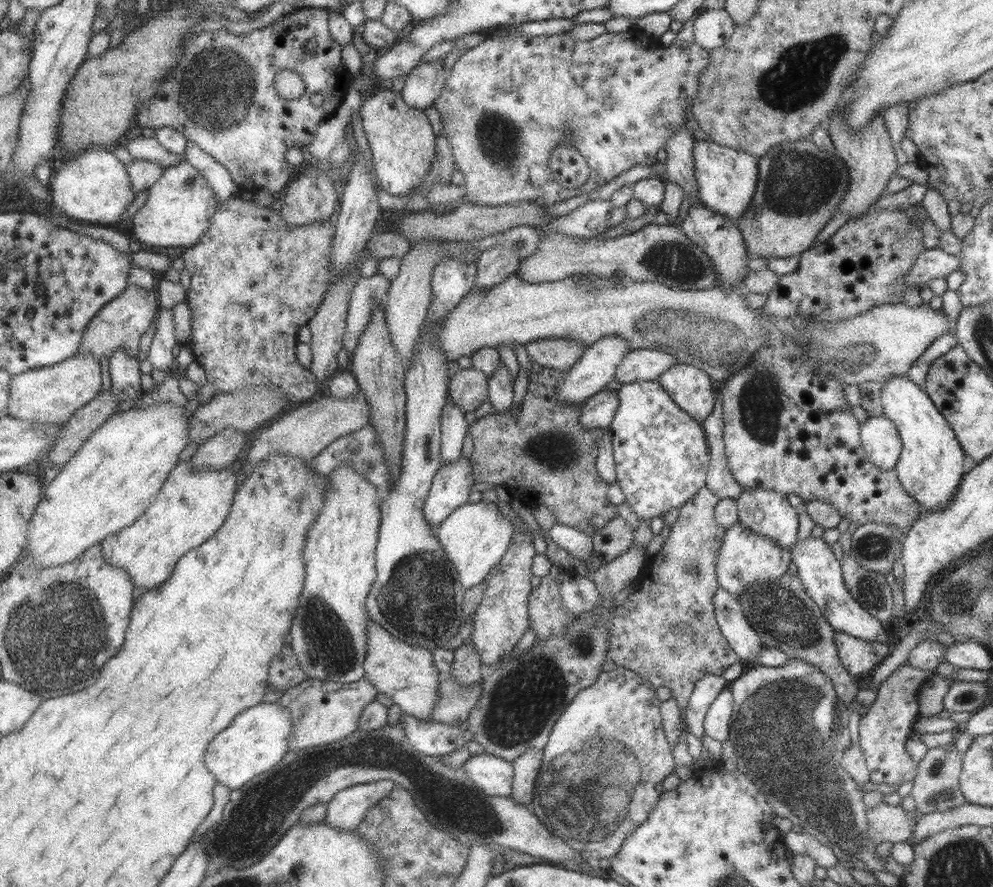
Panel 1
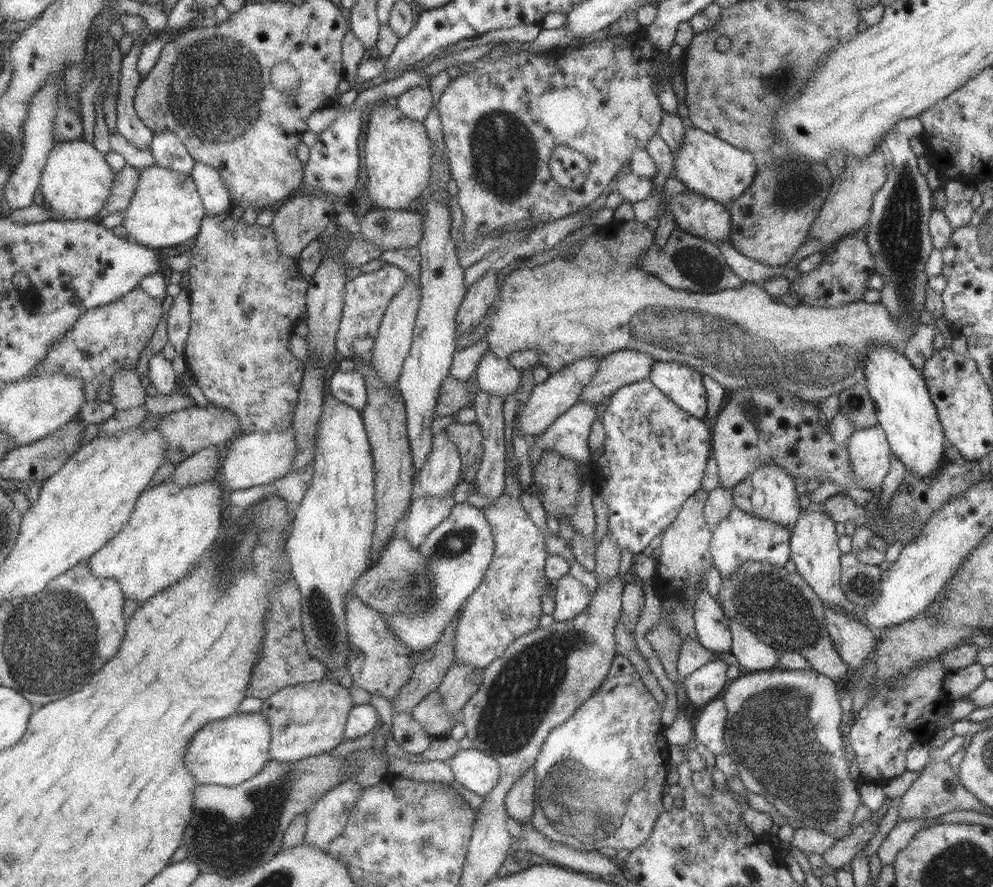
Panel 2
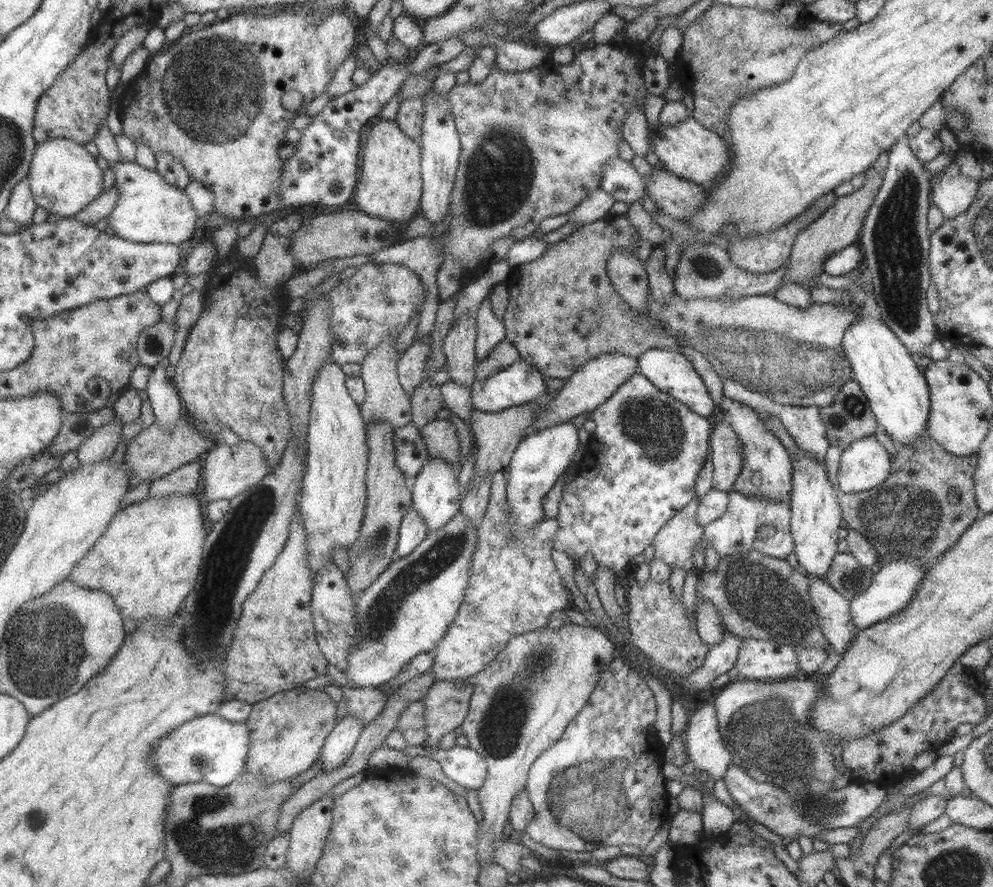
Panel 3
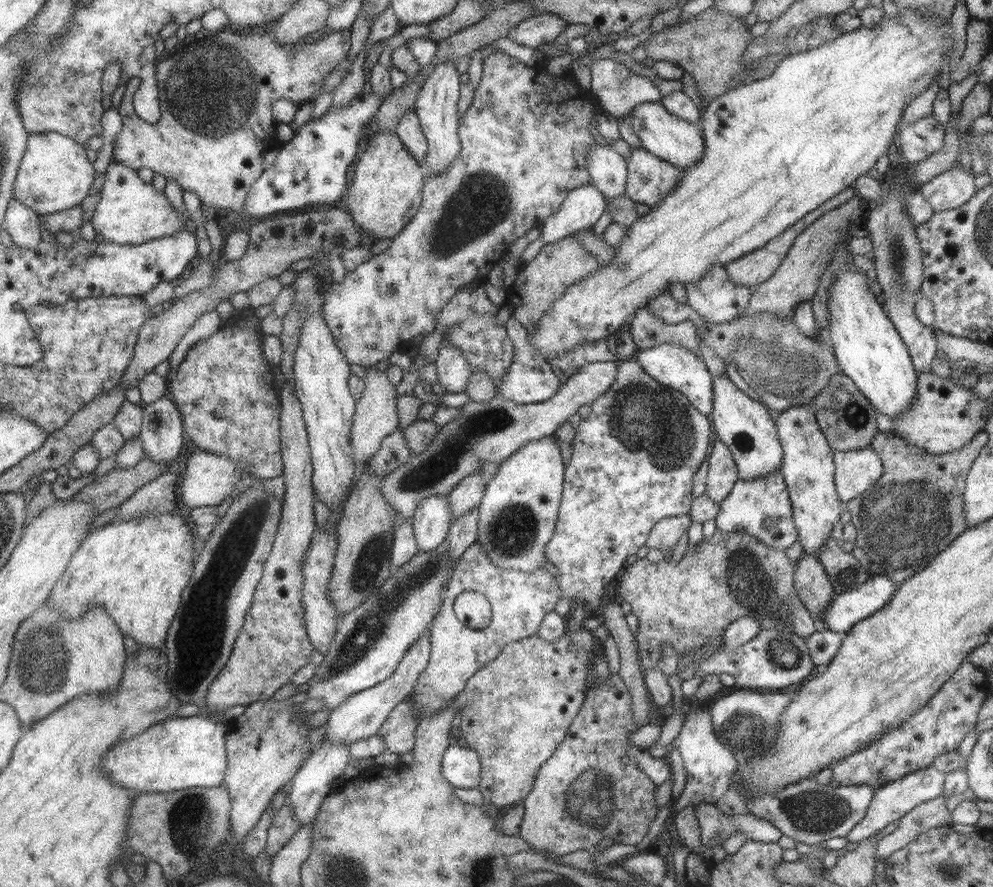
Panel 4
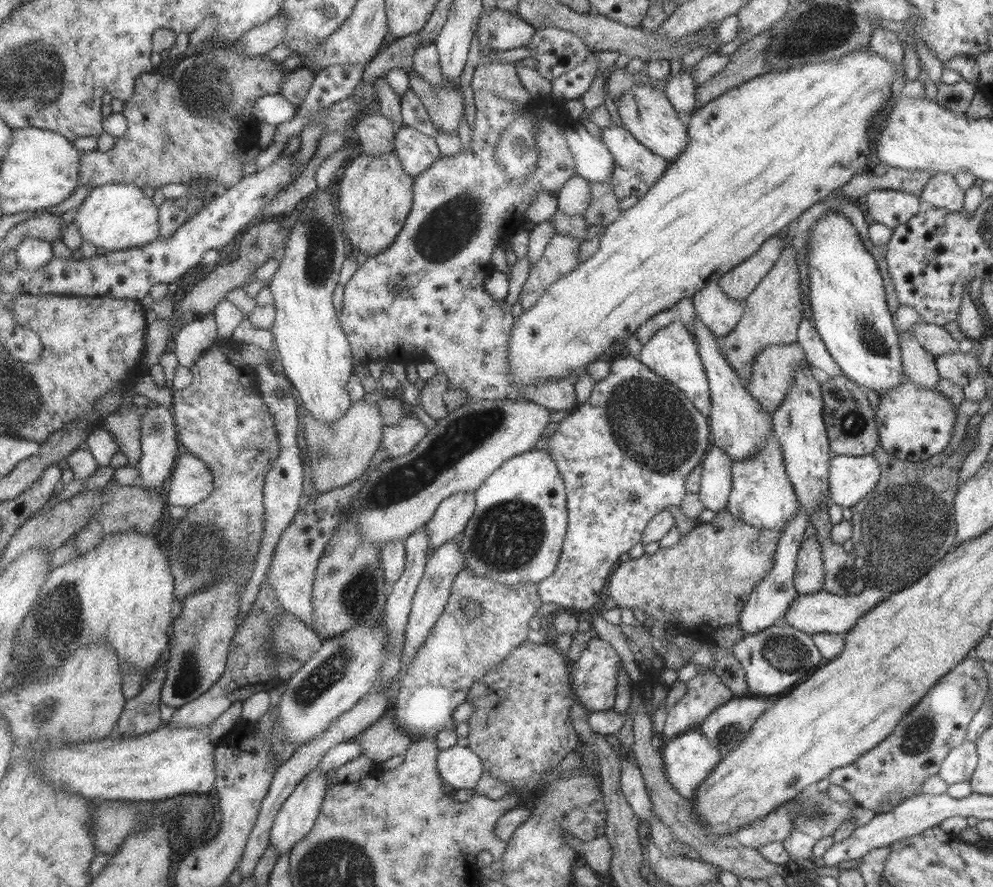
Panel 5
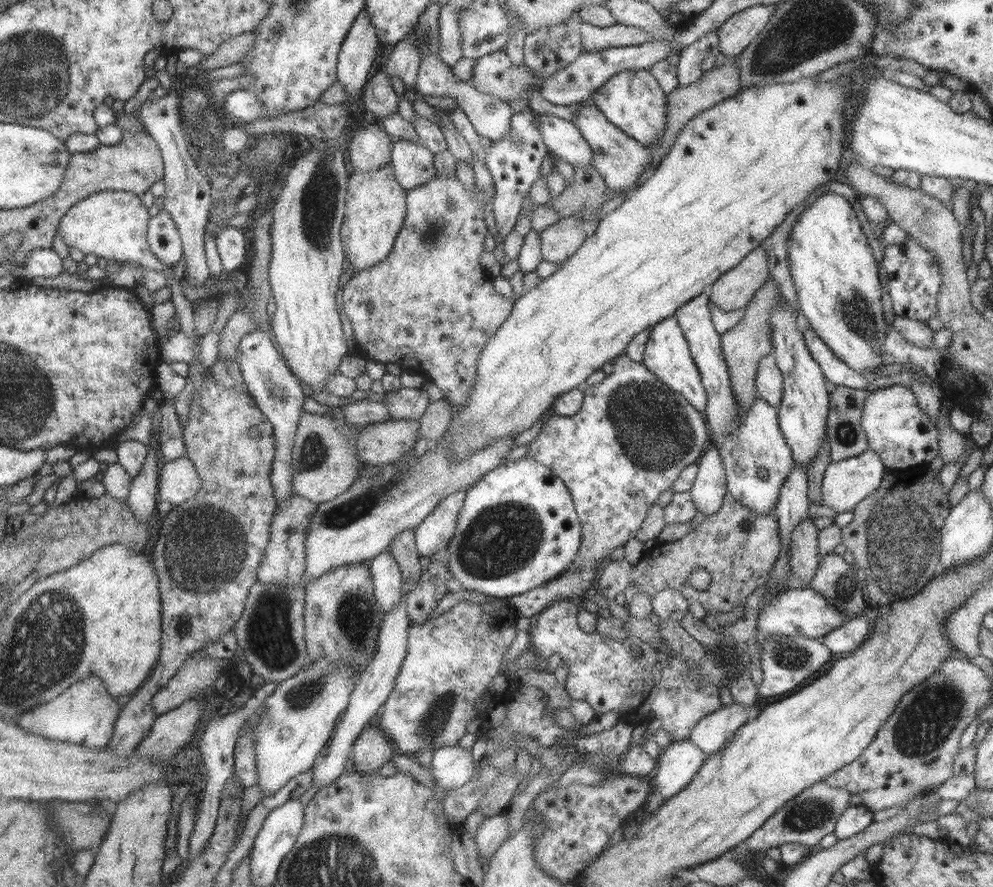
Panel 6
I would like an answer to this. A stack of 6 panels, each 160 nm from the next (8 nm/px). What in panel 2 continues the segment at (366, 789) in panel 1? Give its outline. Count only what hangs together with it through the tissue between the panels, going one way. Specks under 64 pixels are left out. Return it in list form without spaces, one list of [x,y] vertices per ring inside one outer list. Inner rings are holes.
[[[353,778],[332,788],[307,813],[307,835],[304,843],[313,848],[328,850],[335,839],[343,835],[351,811],[365,791],[366,787]]]

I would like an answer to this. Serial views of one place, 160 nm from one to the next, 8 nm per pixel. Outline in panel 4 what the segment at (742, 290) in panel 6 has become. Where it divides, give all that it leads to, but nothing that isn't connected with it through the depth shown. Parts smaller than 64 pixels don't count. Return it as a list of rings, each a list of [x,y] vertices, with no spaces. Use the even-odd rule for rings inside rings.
[[[851,186],[844,188],[841,192],[838,192],[835,196],[832,196],[829,200],[826,200],[812,210],[805,216],[802,216],[801,220],[798,220],[795,224],[792,224],[789,228],[786,228],[781,234],[774,236],[771,240],[767,241],[761,248],[756,248],[753,252],[748,252],[739,258],[733,259],[724,265],[725,272],[731,282],[737,284],[747,285],[754,287],[761,284],[764,280],[767,280],[779,266],[779,263],[786,257],[789,247],[793,244],[793,239],[806,227],[809,226],[814,220],[817,220],[824,212],[837,208],[840,204],[847,202],[852,196],[855,196],[856,192]]]

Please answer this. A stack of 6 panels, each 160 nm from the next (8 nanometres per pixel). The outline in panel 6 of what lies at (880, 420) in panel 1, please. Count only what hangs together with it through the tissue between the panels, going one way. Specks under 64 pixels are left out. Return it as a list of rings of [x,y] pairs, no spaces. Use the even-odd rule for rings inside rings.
[[[869,448],[857,456],[847,457],[839,462],[830,462],[822,477],[821,504],[831,507],[836,514],[852,511],[860,500],[879,488],[886,470],[879,457]]]

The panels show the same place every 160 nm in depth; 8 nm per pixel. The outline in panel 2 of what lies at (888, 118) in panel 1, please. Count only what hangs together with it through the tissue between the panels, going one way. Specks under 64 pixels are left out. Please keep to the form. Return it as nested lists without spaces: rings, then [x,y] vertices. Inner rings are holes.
[[[918,117],[902,118],[891,128],[891,132],[883,137],[885,146],[888,148],[891,156],[892,170],[887,173],[886,181],[881,188],[873,195],[870,217],[865,224],[865,235],[869,250],[874,258],[875,273],[879,274],[885,281],[883,289],[880,292],[879,303],[883,304],[890,312],[890,316],[896,320],[897,328],[903,332],[913,334],[917,328],[919,313],[924,307],[925,285],[928,278],[924,273],[924,264],[928,259],[929,253],[933,250],[930,234],[928,233],[928,218],[931,212],[932,191],[927,187],[925,177],[919,173],[916,157],[911,147],[909,147],[909,138],[920,137],[923,133]]]

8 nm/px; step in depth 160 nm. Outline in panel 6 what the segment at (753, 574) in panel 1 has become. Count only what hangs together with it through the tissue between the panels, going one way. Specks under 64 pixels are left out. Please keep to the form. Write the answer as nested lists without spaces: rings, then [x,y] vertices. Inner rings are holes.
[[[755,396],[753,405],[740,421],[736,434],[727,436],[718,447],[725,472],[726,492],[747,510],[767,516],[774,510],[793,459],[778,427],[777,409],[769,407],[761,397]],[[759,470],[766,470],[767,478],[759,478]]]

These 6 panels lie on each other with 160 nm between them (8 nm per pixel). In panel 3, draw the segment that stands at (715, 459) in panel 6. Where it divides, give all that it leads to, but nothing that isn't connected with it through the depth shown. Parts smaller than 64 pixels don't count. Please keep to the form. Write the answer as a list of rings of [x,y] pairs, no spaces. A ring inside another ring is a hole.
[[[721,420],[711,429],[709,460],[712,465],[712,487],[728,493],[741,471],[742,442],[727,422]]]

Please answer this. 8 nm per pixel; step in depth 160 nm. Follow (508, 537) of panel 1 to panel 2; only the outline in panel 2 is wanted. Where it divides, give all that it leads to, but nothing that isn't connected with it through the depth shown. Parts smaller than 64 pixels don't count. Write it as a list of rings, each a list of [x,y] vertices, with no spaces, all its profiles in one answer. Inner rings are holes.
[[[467,500],[457,503],[454,510],[437,528],[431,531],[426,543],[420,546],[422,553],[429,559],[428,573],[434,580],[434,593],[430,607],[425,615],[409,618],[407,615],[387,617],[388,623],[395,629],[401,640],[414,652],[433,650],[434,644],[441,638],[445,627],[452,623],[454,616],[463,609],[470,596],[479,588],[490,570],[495,540],[492,524],[485,508],[476,508]]]

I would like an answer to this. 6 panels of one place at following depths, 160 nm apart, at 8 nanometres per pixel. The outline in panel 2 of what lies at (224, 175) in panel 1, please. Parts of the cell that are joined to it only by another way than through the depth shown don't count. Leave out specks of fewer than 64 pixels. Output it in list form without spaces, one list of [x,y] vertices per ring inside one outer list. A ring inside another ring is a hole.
[[[196,161],[192,175],[206,204],[206,214],[220,215],[233,208],[230,188],[222,177],[220,170],[214,166]]]

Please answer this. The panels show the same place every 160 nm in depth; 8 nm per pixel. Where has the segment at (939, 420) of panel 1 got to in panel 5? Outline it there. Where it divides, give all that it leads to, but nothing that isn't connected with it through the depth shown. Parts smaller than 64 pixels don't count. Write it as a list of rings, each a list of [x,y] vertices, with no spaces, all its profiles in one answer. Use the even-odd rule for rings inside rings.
[[[832,211],[826,212],[813,225],[808,242],[808,297],[813,312],[809,320],[843,376],[856,382],[864,390],[873,391],[881,397],[903,381],[903,370],[901,370],[898,334],[895,332],[893,314],[887,309],[885,290],[875,260],[863,248],[849,219]]]

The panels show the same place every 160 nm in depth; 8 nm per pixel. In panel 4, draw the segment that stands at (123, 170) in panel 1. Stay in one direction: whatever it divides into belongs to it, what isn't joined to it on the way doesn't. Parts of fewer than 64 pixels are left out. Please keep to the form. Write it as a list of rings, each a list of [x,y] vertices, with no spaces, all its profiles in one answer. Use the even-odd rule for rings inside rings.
[[[59,132],[30,135],[26,156],[15,183],[14,198],[39,214],[53,214],[79,206],[89,196],[95,180],[94,162],[87,156],[86,145]]]

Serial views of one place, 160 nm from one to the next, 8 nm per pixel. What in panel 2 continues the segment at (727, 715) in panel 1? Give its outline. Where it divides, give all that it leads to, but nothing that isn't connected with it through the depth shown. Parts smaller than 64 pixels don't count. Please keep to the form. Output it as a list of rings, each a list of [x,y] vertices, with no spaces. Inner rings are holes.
[[[715,697],[704,705],[693,724],[694,738],[713,756],[725,748],[723,733],[727,709],[722,698]]]

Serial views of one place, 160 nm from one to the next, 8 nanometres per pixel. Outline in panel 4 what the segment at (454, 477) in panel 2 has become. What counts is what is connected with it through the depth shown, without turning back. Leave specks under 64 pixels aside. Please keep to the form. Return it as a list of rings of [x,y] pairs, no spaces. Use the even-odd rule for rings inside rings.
[[[450,494],[429,495],[420,500],[413,520],[419,551],[430,551],[438,547],[447,540],[454,521]]]

